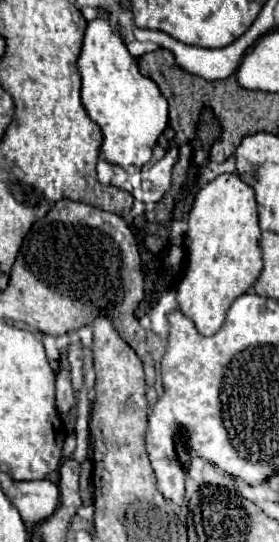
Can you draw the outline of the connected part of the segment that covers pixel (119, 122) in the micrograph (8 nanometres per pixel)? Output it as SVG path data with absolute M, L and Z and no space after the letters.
M98 16L94 22L88 22L84 44L82 44L82 54L78 60L78 70L82 76L82 104L88 116L102 128L102 134L104 134L102 152L104 152L106 162L118 164L122 168L144 166L152 158L152 150L158 142L158 136L168 126L168 102L162 96L156 82L140 74L134 56L126 50L124 40L120 38L120 34L116 32L114 24L108 18Z

